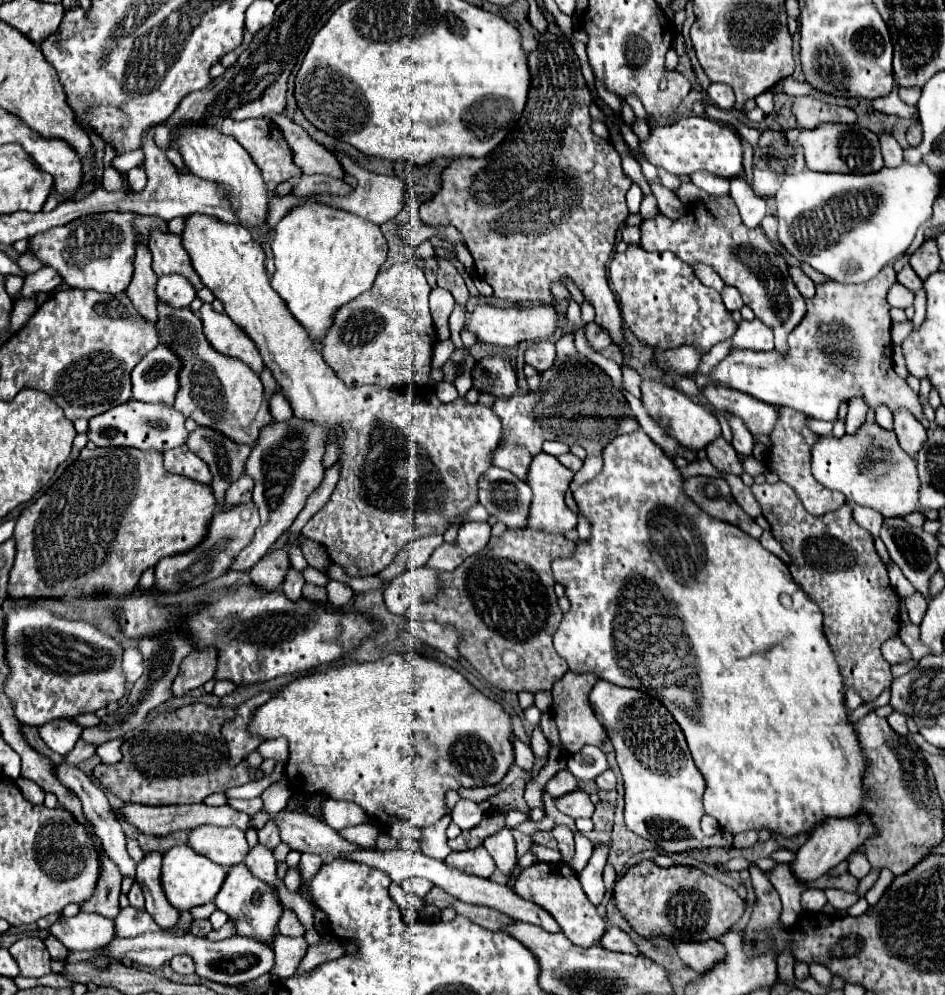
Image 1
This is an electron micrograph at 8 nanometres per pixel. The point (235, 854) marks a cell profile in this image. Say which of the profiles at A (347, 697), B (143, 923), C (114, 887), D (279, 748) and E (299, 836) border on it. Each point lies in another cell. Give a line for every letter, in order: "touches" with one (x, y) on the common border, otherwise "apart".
A: apart
B: apart
C: apart
D: apart
E: apart

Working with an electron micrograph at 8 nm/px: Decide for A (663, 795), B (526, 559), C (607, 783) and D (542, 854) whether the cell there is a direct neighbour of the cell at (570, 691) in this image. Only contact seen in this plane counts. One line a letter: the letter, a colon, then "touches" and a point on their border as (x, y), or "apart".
A: touches (594, 712)
B: touches (558, 679)
C: apart
D: apart

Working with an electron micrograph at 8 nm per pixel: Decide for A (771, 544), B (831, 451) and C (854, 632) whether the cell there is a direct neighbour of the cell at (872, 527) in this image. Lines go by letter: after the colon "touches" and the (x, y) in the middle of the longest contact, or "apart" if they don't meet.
A: apart
B: touches (869, 507)
C: touches (859, 524)

